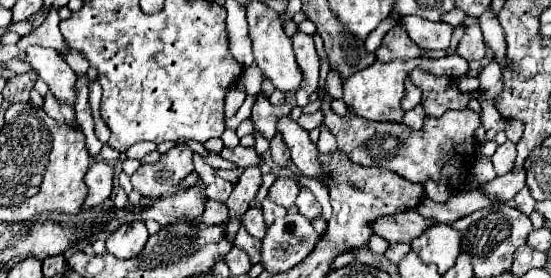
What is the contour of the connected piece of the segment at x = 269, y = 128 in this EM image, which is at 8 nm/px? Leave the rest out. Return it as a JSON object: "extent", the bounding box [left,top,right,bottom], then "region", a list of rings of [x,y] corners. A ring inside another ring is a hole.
{"extent":[252,92,297,140],"region":[[[260,92],[257,95],[257,104],[252,108],[253,124],[261,130],[261,134],[265,138],[271,140],[275,136],[277,118],[287,116],[295,106],[297,106],[295,104],[295,94],[285,94],[285,104],[274,106]]]}

